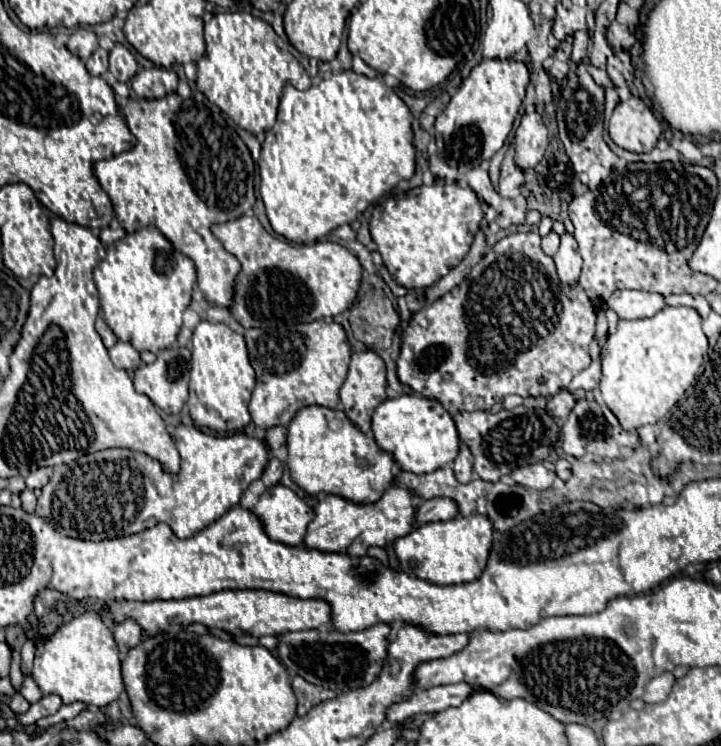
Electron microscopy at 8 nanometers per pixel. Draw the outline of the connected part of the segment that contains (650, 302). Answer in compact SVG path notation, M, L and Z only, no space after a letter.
M622 289L616 291L608 301L606 307L616 311L620 319L632 321L632 319L644 319L654 317L664 307L664 297L660 293L648 293L648 291L630 291Z

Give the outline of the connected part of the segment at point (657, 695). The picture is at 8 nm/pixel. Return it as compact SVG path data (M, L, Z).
M660 673L658 677L654 677L648 685L646 685L646 693L644 693L644 701L646 703L658 703L658 701L664 701L668 697L668 693L672 691L672 685L674 685L674 675L672 673Z

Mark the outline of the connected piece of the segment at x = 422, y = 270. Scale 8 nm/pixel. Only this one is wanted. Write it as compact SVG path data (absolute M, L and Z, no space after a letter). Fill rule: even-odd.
M437 179L432 187L416 187L376 205L370 233L390 275L406 289L426 289L456 267L468 253L484 211L470 187Z

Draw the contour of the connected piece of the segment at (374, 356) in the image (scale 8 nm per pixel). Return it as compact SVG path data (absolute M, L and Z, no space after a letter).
M364 351L364 353L352 353L352 361L350 361L350 371L348 377L340 389L340 401L344 405L344 413L348 415L348 419L364 433L370 431L370 421L372 421L372 413L374 409L386 401L386 365L380 359L378 353L374 351Z

